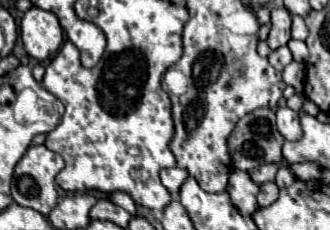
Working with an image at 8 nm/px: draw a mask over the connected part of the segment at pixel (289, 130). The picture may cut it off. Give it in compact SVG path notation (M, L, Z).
M287 106L277 108L277 130L283 134L285 140L299 140L301 138L301 124L297 112Z

